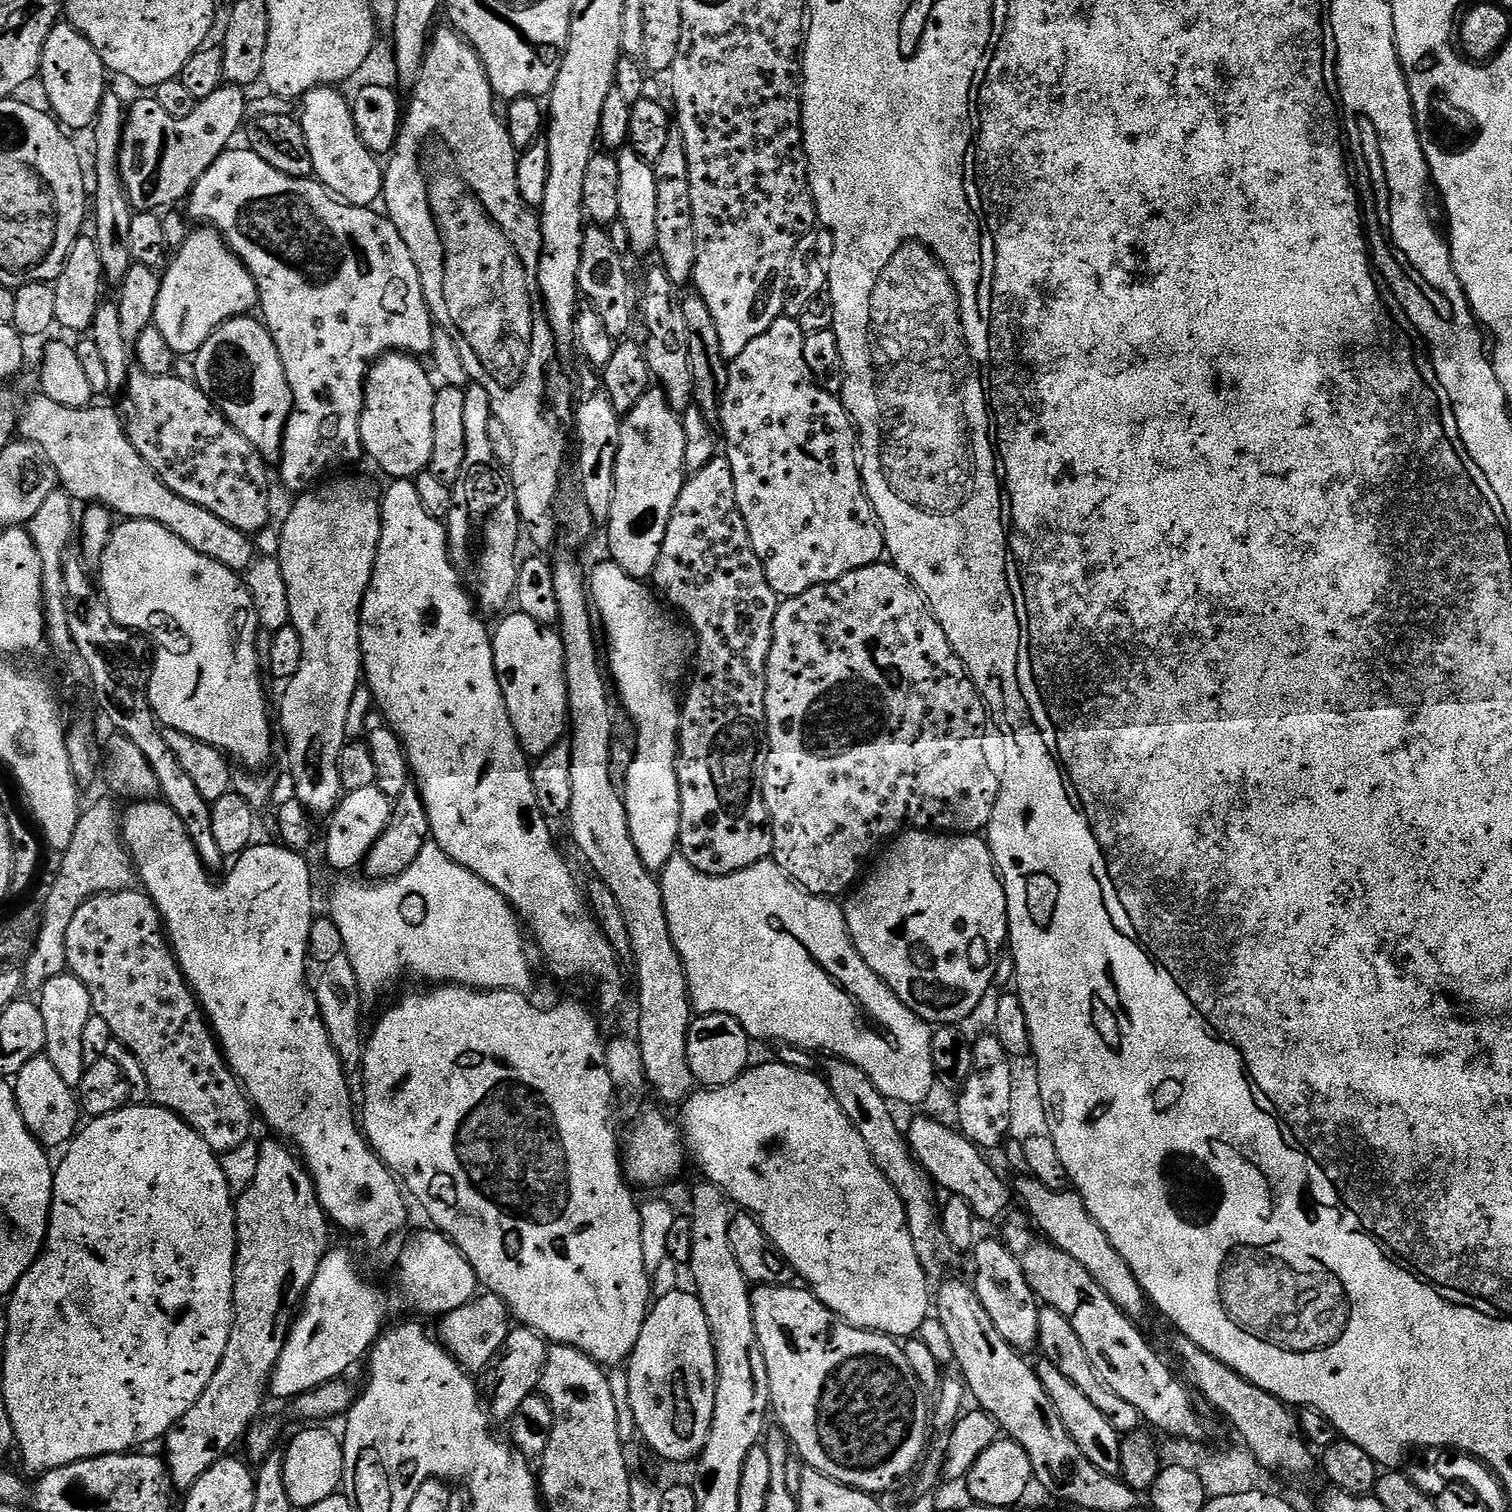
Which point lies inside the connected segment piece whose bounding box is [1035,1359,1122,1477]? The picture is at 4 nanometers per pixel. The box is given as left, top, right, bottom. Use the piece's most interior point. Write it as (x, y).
(1084, 1422)

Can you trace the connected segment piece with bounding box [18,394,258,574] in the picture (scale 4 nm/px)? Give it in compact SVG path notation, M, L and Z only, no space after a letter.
M36 394L33 400L28 400L18 412L18 432L23 439L29 440L31 444L38 444L40 449L46 454L46 458L50 462L50 466L56 472L56 479L59 487L67 492L72 497L73 501L80 502L80 500L88 500L84 502L91 502L96 506L105 506L112 509L115 515L120 518L127 518L130 520L149 520L155 524L160 524L163 528L169 528L178 538L182 538L182 542L186 542L186 546L190 546L194 550L198 550L198 554L202 554L206 558L210 558L219 564L225 564L231 572L237 574L247 573L248 568L258 559L258 551L252 545L253 537L247 532L238 530L234 526L230 526L230 522L222 522L222 518L218 518L218 514L210 514L210 510L205 510L202 506L194 506L194 502L186 502L186 498L182 498L178 494L174 494L174 490L170 490L170 486L166 486L166 482L162 482L162 478L158 478L158 474L154 474L154 470L142 458L142 454L138 454L138 450L134 450L134 446L130 442L128 433L126 431L125 421L122 419L121 413L116 412L112 408L96 408L97 406L89 406L86 408L71 408L70 406L62 406L59 402L53 402L52 399L46 398L42 394Z

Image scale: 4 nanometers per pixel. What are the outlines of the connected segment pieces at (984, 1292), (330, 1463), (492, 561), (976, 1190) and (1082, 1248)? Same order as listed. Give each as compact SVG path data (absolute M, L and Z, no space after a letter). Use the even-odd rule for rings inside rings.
M981 1239L975 1245L976 1280L974 1287L982 1306L986 1306L986 1314L990 1314L990 1322L998 1326L998 1334L1010 1342L1010 1346L1021 1354L1028 1354L1040 1342L1040 1310L1041 1301L1035 1290L1026 1282L1020 1260L1005 1246L1003 1239Z
M304 1426L304 1429L293 1438L288 1444L288 1449L283 1449L282 1455L284 1458L284 1477L286 1478L286 1494L290 1494L290 1502L292 1503L293 1509L306 1510L310 1506L314 1506L318 1502L323 1502L324 1499L330 1498L331 1496L337 1495L341 1491L344 1483L344 1446L339 1435L336 1436L332 1432L327 1432L327 1427L324 1426Z
M469 383L464 388L465 404L462 406L462 415L466 418L466 462L462 466L462 474L456 479L452 488L452 509L446 521L448 529L448 556L452 559L452 567L456 573L460 575L461 581L466 585L469 593L474 597L474 604L481 613L500 612L503 613L504 607L510 604L510 601L516 594L516 573L518 571L518 559L516 560L516 547L520 544L520 532L522 536L522 525L520 523L520 511L516 509L516 488L512 484L512 478L509 469L498 462L498 458L494 458L494 446L490 446L490 422L494 419L492 407L490 406L490 394L486 394L486 390L482 390L482 386Z
M920 1116L909 1128L906 1128L906 1139L916 1160L928 1173L933 1185L945 1188L945 1193L966 1198L974 1210L977 1221L996 1220L1008 1207L1014 1204L1014 1192L994 1169L988 1165L983 1151L966 1139L955 1127L947 1128L940 1120L931 1120Z
M1021 1175L1016 1181L1018 1182L1014 1184L1014 1192L1019 1203L1020 1200L1024 1203L1025 1210L1033 1216L1031 1219L1035 1227L1043 1233L1048 1243L1055 1244L1057 1248L1070 1254L1070 1258L1074 1258L1074 1262L1078 1262L1078 1266L1082 1266L1082 1270L1086 1270L1086 1274L1090 1274L1090 1278L1094 1278L1094 1282L1098 1282L1098 1286L1106 1290L1114 1306L1121 1308L1129 1320L1140 1322L1140 1319L1147 1314L1148 1308L1150 1312L1150 1301L1144 1295L1134 1270L1130 1270L1126 1258L1122 1258L1122 1254L1114 1250L1106 1230L1102 1230L1100 1223L1092 1217L1079 1192L1051 1188L1031 1175Z

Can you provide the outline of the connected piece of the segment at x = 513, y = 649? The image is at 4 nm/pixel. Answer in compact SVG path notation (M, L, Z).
M519 610L507 616L491 633L494 666L520 747L529 757L539 758L565 739L569 727L564 647L555 627L542 626Z

